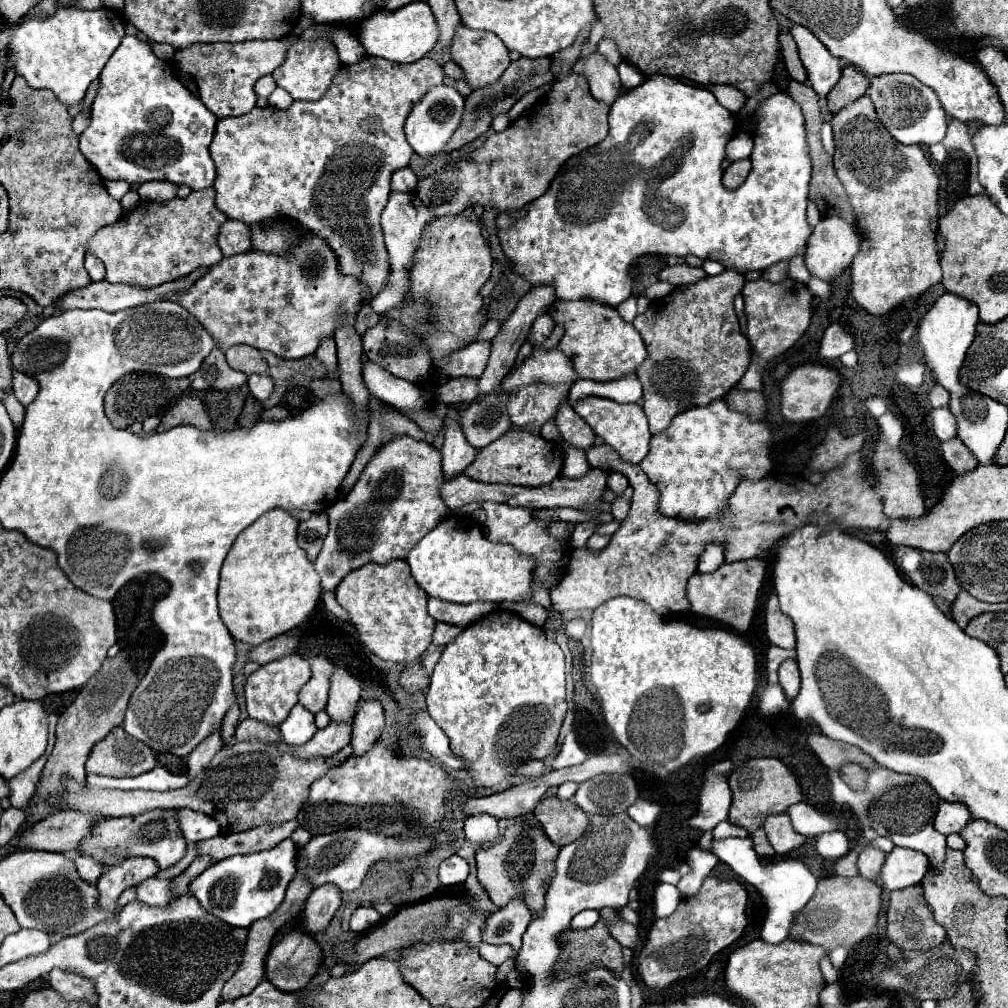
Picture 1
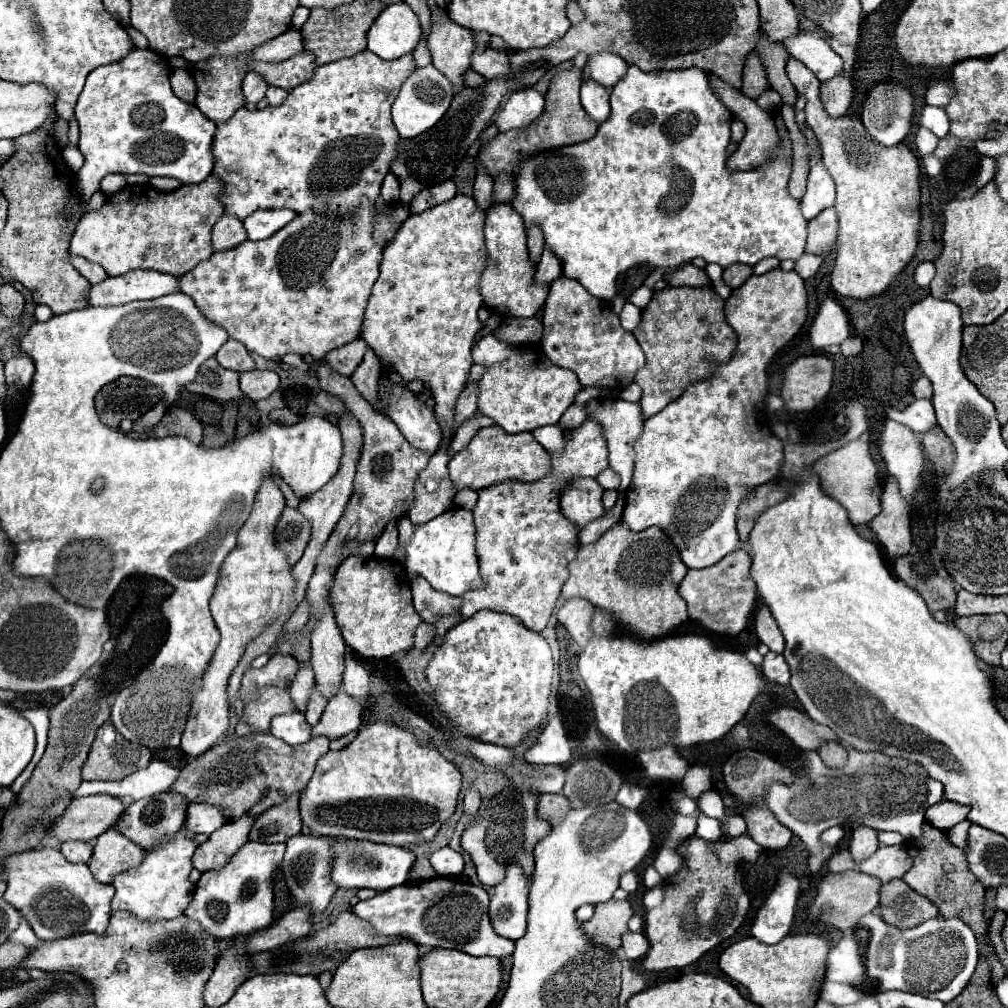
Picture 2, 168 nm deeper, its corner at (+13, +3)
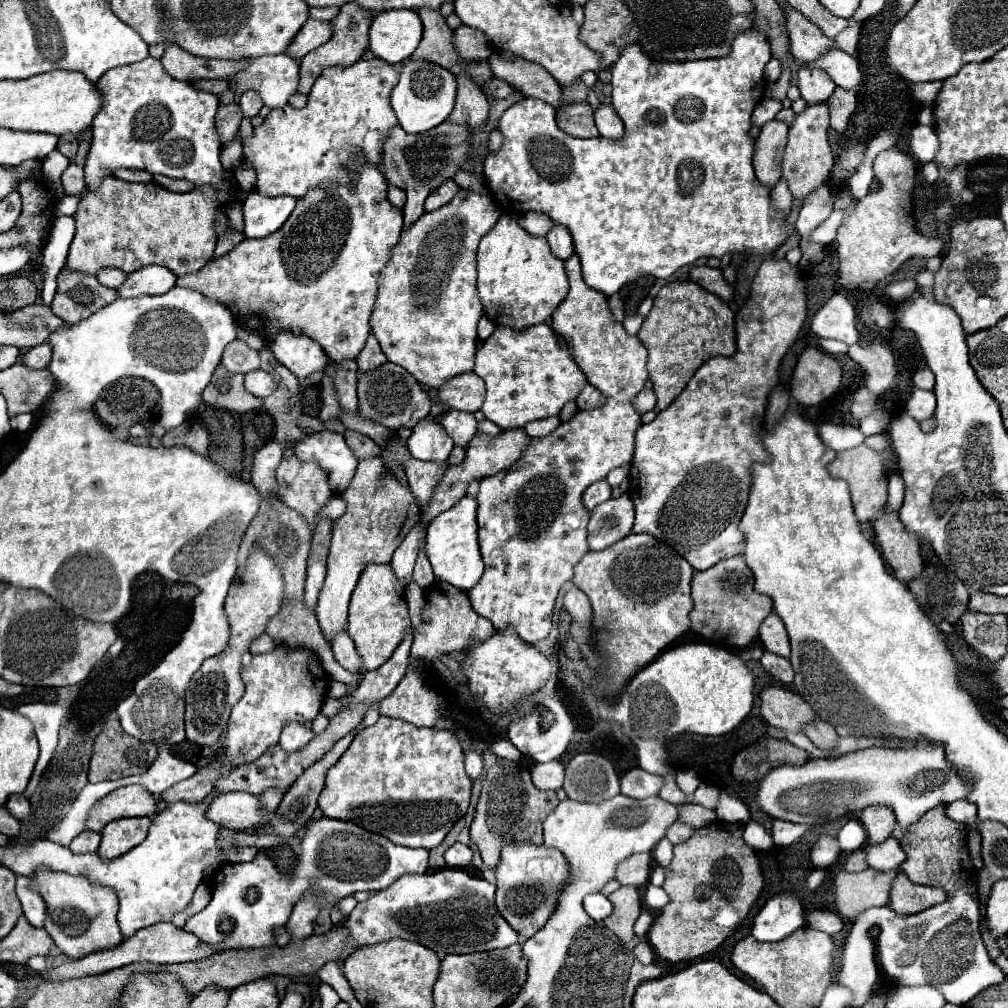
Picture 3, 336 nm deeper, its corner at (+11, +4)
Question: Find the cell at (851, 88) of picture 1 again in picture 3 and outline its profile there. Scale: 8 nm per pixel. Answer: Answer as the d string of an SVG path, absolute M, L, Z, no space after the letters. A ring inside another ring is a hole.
M837 87L833 91L833 95L827 99L829 105L829 121L831 121L831 129L837 133L843 133L847 129L849 117L857 107L857 95L855 91L847 91Z

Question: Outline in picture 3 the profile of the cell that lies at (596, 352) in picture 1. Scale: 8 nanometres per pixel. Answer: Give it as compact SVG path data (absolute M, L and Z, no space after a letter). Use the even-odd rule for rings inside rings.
M577 255L565 261L565 271L569 277L569 293L565 301L553 311L551 329L559 341L569 349L571 357L585 373L587 381L605 393L607 403L593 411L577 411L567 423L561 423L551 435L541 439L531 439L529 449L521 455L515 469L501 471L497 475L481 479L477 495L477 521L479 521L479 549L485 561L485 573L481 581L467 591L471 607L481 617L489 619L495 629L505 629L511 625L523 641L537 643L545 639L551 631L551 615L555 607L557 593L565 581L573 577L573 567L589 551L587 547L587 521L589 511L581 503L583 491L607 477L611 469L629 463L635 447L635 431L639 427L641 415L631 405L631 399L643 389L647 381L647 349L635 337L629 335L619 321L615 321L609 311L607 297L589 285L581 277L581 265Z

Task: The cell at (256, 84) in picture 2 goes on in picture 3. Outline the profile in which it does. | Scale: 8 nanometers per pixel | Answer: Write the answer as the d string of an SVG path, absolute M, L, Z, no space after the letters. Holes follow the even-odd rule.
M245 91L241 97L239 97L239 105L243 109L243 115L247 117L255 117L259 113L259 109L263 107L263 101L261 97L257 95L257 91Z

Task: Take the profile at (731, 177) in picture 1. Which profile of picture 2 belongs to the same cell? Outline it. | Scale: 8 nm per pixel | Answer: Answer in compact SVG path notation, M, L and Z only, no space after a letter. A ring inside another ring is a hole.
M711 76L711 84L713 84L713 88L717 90L719 98L727 104L727 108L731 110L731 114L733 114L735 118L743 120L745 126L747 126L745 138L739 142L737 150L729 156L727 166L729 166L731 170L753 170L753 168L763 166L763 164L767 162L767 159L775 154L777 142L779 142L779 134L777 134L777 126L775 126L775 122L773 122L773 116L771 116L769 112L761 110L761 108L755 104L755 100L747 98L745 94L741 94L741 92L735 90L735 88L731 88L731 86L725 84L723 80L719 80L717 76Z

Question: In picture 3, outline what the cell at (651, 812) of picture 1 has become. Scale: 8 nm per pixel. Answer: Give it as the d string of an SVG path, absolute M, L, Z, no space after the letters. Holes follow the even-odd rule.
M631 769L621 777L621 793L631 799L647 799L659 795L663 787L663 777L651 775L643 769Z

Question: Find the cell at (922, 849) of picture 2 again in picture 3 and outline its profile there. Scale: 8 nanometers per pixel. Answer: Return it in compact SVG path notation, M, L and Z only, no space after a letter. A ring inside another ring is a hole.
M935 807L927 811L917 825L911 825L901 837L901 847L907 853L901 871L917 885L941 887L949 897L953 897L959 885L969 883L975 877L975 867L967 849L967 825L951 821L945 817L945 807Z

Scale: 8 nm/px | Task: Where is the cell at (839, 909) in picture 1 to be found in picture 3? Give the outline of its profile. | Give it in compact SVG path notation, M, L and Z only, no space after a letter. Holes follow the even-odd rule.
M865 869L859 873L839 871L833 879L833 895L837 911L843 919L853 921L859 913L869 907L879 907L889 903L893 873L881 873L875 869Z

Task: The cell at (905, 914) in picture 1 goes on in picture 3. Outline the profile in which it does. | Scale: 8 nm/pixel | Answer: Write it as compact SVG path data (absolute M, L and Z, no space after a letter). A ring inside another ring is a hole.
M897 873L893 885L891 885L891 899L889 907L899 915L915 915L921 913L933 905L939 905L941 901L947 901L947 895L939 887L923 887L911 883L905 873Z

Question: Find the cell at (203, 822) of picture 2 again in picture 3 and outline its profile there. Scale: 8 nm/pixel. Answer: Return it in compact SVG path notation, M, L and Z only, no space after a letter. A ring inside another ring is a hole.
M221 793L211 799L205 817L219 827L231 831L245 831L259 823L269 823L273 813L263 813L259 809L259 799L249 793Z

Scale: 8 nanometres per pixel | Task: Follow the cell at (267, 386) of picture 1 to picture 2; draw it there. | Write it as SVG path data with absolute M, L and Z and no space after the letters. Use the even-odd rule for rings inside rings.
M251 370L241 374L241 390L251 400L263 400L269 398L279 388L279 376L275 372L261 372Z

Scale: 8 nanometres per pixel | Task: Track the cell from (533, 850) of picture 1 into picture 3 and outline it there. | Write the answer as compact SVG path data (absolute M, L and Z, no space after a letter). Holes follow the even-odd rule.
M499 759L497 765L491 767L485 775L481 799L477 803L475 819L469 829L471 841L479 847L483 863L489 869L495 869L499 865L499 853L505 839L515 843L541 845L543 821L557 805L559 805L559 799L555 791L539 791L537 787L533 787L529 771L523 765Z

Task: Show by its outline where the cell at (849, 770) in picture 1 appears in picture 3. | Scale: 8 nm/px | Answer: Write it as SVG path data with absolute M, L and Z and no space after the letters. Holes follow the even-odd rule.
M815 719L813 723L809 723L805 729L805 735L815 743L815 747L819 747L823 751L835 749L837 741L839 741L839 735L835 733L835 729L821 719Z

